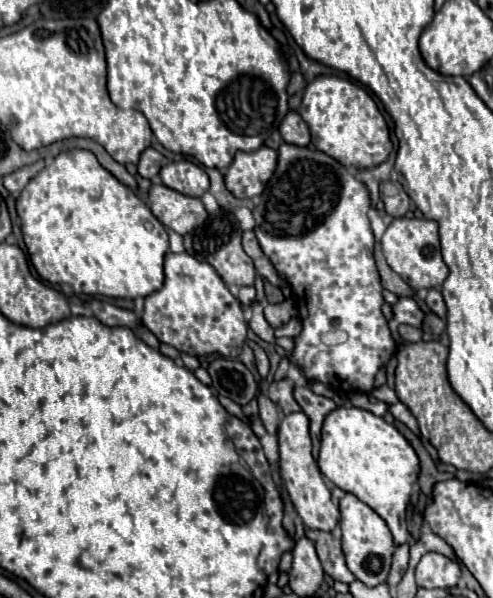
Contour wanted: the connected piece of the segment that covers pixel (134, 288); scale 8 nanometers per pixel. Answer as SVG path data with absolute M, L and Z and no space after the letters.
M66 150L60 152L52 164L48 164L46 168L42 168L22 190L22 194L16 200L16 212L22 220L22 238L30 256L30 262L34 266L34 270L38 272L38 276L50 284L68 284L76 294L88 294L88 296L110 296L110 298L138 298L138 296L148 296L152 292L156 292L162 282L164 282L164 270L162 270L162 262L164 262L164 254L168 250L168 232L166 228L158 222L158 218L150 212L150 208L134 194L134 190L130 190L128 186L120 184L106 168L100 166L100 162L94 158L94 154L90 150Z

